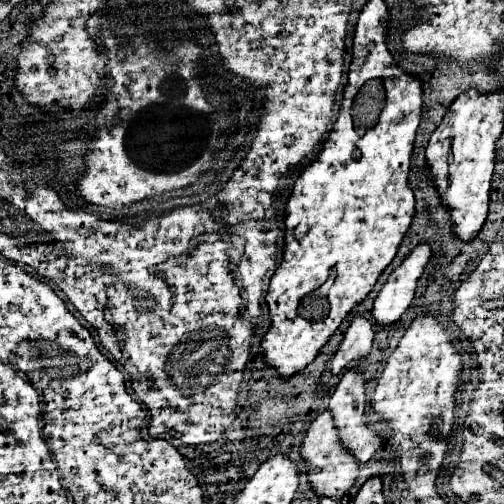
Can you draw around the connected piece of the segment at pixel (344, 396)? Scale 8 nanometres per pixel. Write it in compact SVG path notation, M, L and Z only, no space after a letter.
M348 369L342 375L334 395L330 397L330 407L328 409L334 415L334 421L336 421L336 427L340 431L342 443L354 453L354 457L360 463L366 463L374 455L374 451L382 447L382 437L376 431L372 431L370 423L366 423L366 411L364 411L366 409L366 379L358 369Z

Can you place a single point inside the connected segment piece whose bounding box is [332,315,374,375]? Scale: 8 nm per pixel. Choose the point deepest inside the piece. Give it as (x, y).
(357, 342)

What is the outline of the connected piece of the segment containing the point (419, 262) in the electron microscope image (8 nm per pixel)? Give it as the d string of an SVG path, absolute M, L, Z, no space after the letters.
M422 241L390 273L388 281L384 283L384 287L380 289L380 293L374 301L372 315L374 315L376 323L380 323L380 325L396 323L402 317L402 313L410 307L410 303L414 299L416 283L430 259L430 253L432 253L430 243Z

